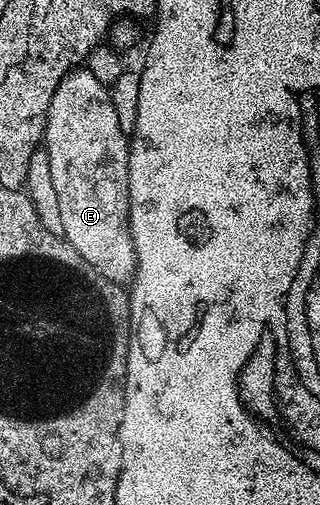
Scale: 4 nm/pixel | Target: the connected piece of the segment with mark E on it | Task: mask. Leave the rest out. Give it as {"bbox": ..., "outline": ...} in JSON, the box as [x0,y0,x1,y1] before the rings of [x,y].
{"bbox":[42,67,136,286],"outline":[[[87,67],[67,72],[50,98],[42,147],[49,155],[51,181],[58,194],[61,233],[98,274],[124,286],[136,274],[136,251],[128,228],[129,133],[122,130],[109,85],[98,82]]]}

